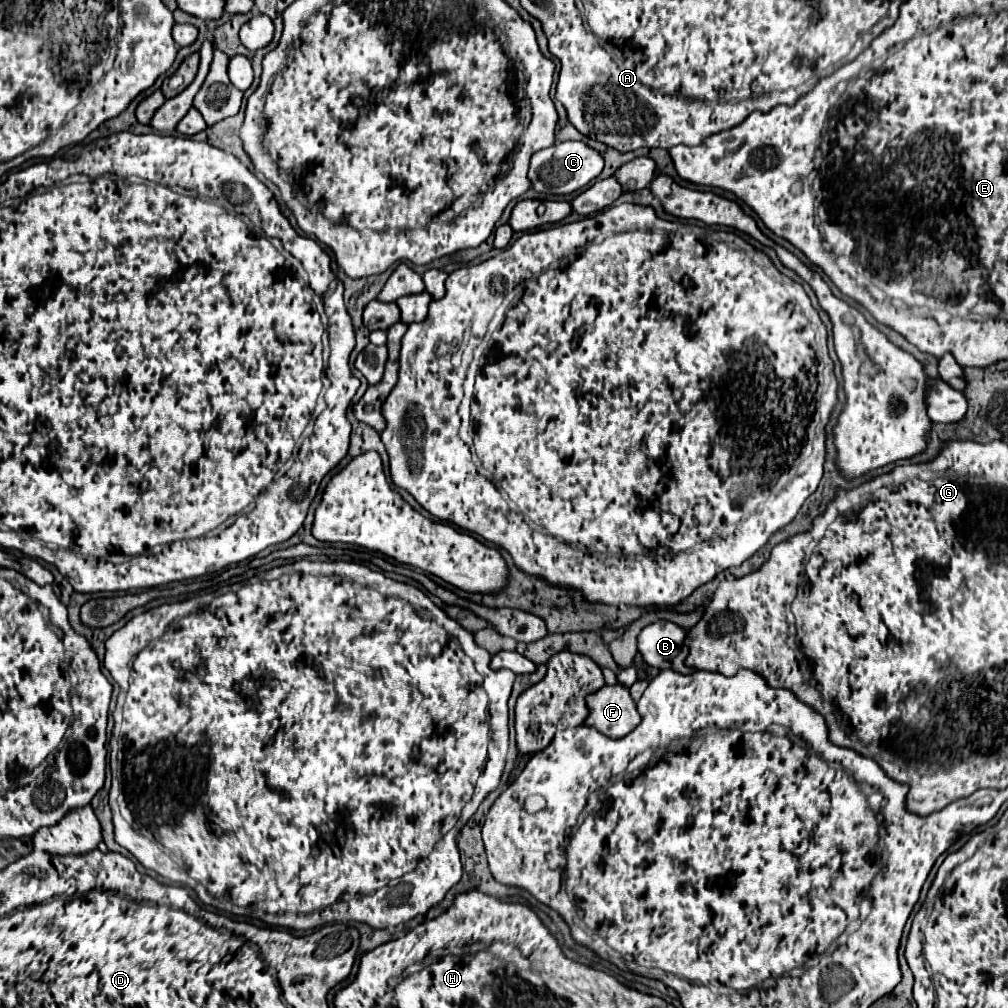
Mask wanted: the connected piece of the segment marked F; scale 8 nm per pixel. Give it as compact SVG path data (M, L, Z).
M604 685L598 693L588 697L588 707L590 715L584 723L612 739L628 735L640 723L636 703L624 685Z

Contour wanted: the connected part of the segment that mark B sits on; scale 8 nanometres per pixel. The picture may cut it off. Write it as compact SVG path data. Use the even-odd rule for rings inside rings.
M654 621L648 627L642 629L642 633L638 635L638 651L642 653L646 665L658 667L658 669L674 669L678 673L690 673L694 671L692 667L686 667L684 661L688 657L688 649L686 649L686 629L682 629L676 623L670 621Z

